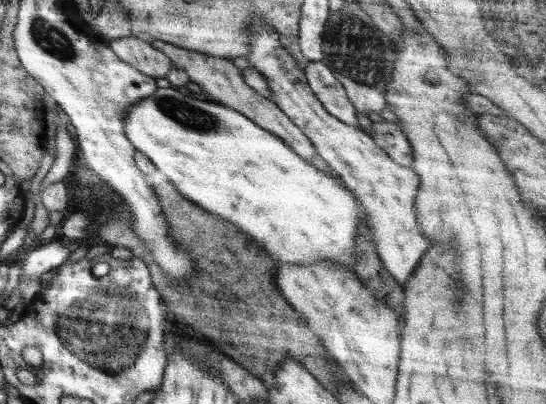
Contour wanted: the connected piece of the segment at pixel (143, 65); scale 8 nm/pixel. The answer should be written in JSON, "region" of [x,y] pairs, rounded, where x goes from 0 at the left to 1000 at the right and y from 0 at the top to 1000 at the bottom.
{"region":[[[242,87],[203,99],[200,114],[229,156],[282,196],[299,193],[317,166],[304,134]]]}

